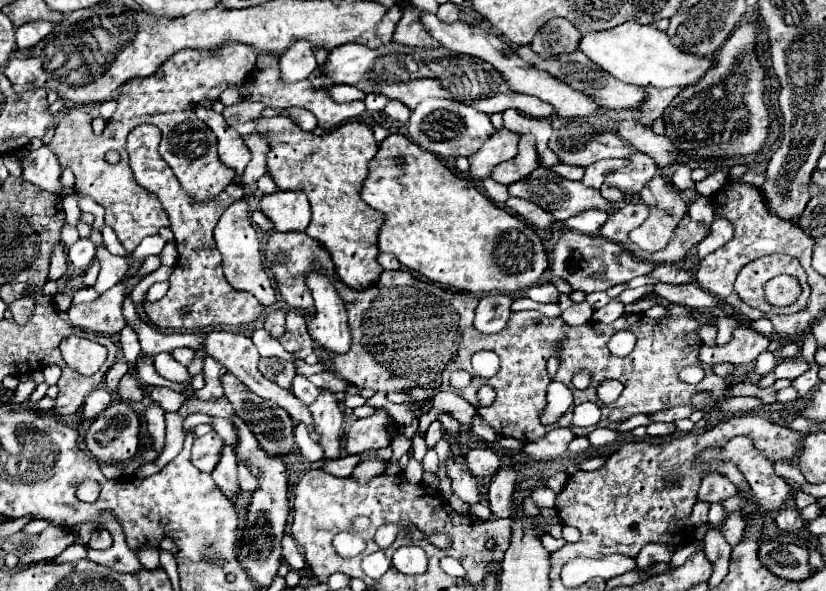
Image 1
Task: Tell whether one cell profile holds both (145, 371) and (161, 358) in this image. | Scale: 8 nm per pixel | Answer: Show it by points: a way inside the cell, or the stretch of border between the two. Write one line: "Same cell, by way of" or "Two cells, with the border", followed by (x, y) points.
Two cells, with the border (154, 357), (154, 367), (156, 368), (156, 371), (162, 377), (171, 382), (187, 385), (188, 389), (186, 394)

